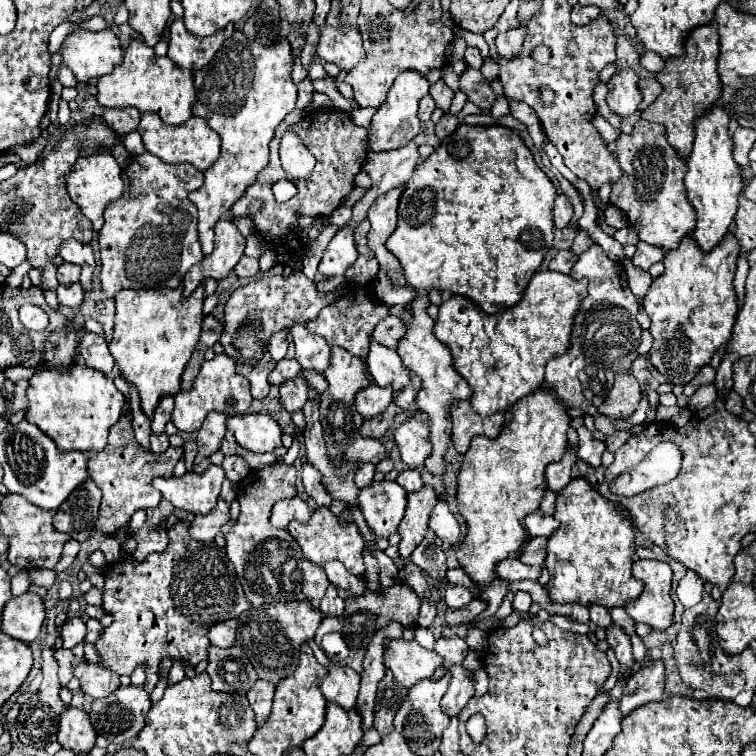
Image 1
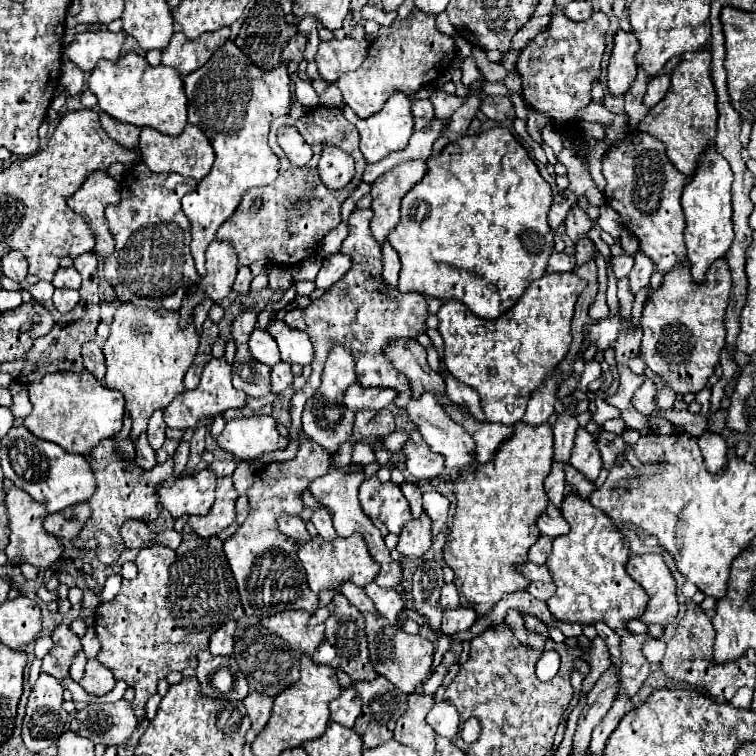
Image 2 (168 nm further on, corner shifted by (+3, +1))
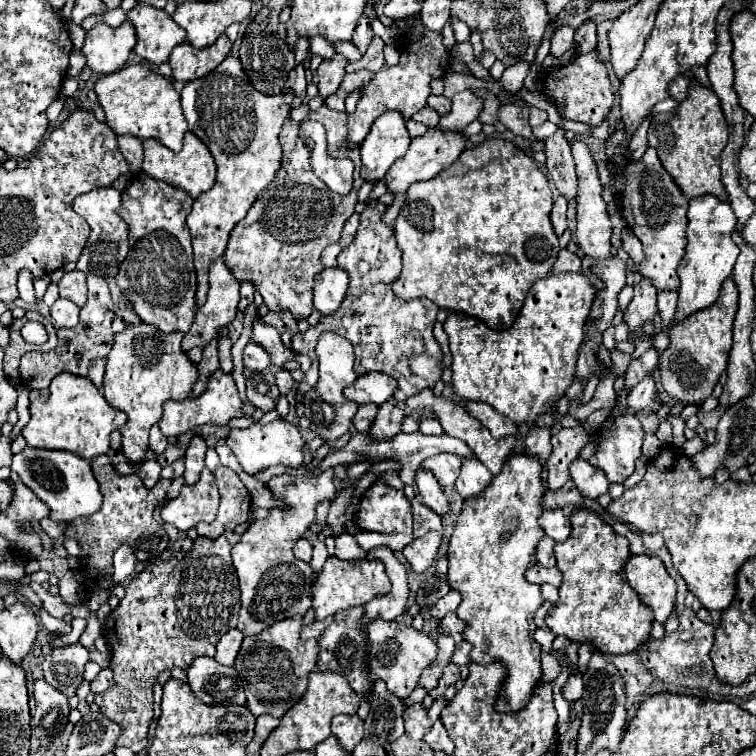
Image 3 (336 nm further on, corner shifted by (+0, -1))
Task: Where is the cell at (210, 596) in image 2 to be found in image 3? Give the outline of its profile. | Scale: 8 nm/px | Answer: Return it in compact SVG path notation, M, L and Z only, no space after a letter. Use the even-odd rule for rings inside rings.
M225 532L217 540L197 538L189 552L177 552L171 560L149 564L143 574L139 574L131 584L125 586L125 598L119 602L119 608L113 610L105 622L103 636L111 646L111 670L115 674L115 684L95 696L95 702L101 706L101 712L115 724L123 728L121 736L115 742L115 748L127 746L135 754L147 746L147 732L153 720L153 684L163 670L171 670L181 666L187 670L191 662L199 656L215 656L215 644L219 636L237 626L239 612L239 584L237 574L231 562L231 548L241 540L237 532Z

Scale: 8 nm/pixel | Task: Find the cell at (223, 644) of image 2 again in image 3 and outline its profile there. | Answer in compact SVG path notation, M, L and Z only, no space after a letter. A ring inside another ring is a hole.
M233 628L229 630L227 634L221 636L221 640L217 642L217 654L215 654L215 660L223 666L233 666L235 658L237 658L237 652L241 648L241 640L243 640L243 634Z

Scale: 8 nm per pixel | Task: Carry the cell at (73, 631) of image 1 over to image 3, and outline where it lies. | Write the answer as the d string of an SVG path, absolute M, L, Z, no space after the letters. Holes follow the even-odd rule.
M73 644L73 646L63 646L63 648L53 648L53 652L49 656L43 658L43 672L45 672L45 680L47 684L51 684L53 688L57 688L59 692L63 692L67 698L75 696L75 690L79 688L79 684L83 682L83 666L89 662L89 650L81 644Z

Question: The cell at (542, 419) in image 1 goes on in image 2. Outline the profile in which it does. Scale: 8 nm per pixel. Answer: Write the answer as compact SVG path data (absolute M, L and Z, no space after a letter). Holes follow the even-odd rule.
M516 422L514 424L514 434L512 438L508 438L498 450L496 454L492 456L490 462L486 464L476 464L474 470L464 470L458 480L454 482L454 496L458 500L456 504L456 514L454 514L454 522L452 522L452 528L450 528L450 534L446 538L446 546L444 546L444 562L454 570L454 584L458 588L458 594L462 600L468 602L468 606L472 606L480 616L484 616L486 612L490 612L490 608L494 608L494 604L508 592L516 592L516 590L526 590L528 586L528 580L522 578L516 570L514 570L514 564L522 564L526 560L526 554L528 554L528 548L536 542L536 538L540 536L540 532L536 530L536 518L546 510L548 506L548 498L544 494L544 478L550 474L550 468L552 468L552 458L554 458L554 436L552 436L552 426L546 422L546 424L538 424L538 426L530 426L530 424L524 424L524 422Z

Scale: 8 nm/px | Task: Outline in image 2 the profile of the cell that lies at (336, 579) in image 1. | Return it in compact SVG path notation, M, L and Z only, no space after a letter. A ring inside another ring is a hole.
M350 580L342 582L340 592L364 614L366 618L366 634L368 634L368 650L370 650L370 662L378 674L388 678L398 690L404 694L414 692L430 674L432 674L432 656L434 656L434 646L430 640L422 636L412 636L406 634L402 628L392 626L384 622L384 618L376 616L374 602L366 596L366 592L360 586L354 586Z

